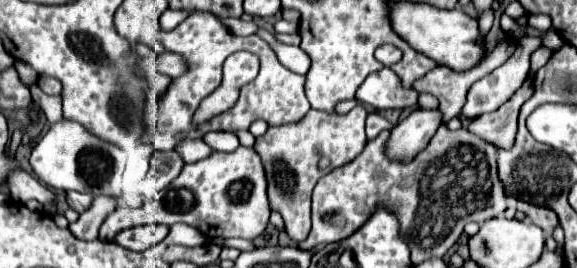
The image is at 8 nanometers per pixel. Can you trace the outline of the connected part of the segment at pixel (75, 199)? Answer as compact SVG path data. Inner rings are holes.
M67 192L67 202L73 210L77 210L79 214L85 212L91 202L93 202L93 196L91 194L85 194L85 192Z

